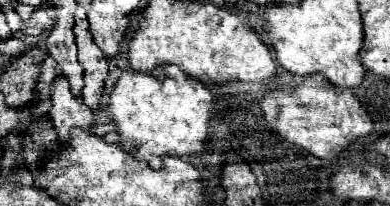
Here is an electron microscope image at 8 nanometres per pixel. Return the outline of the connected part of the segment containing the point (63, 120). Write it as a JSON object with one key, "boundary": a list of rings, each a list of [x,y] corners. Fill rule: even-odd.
{"boundary":[[[57,75],[51,83],[51,109],[49,117],[55,123],[55,129],[61,139],[67,139],[73,127],[89,127],[93,123],[91,109],[83,103],[81,97],[75,97],[69,91],[69,81],[65,75]]]}

